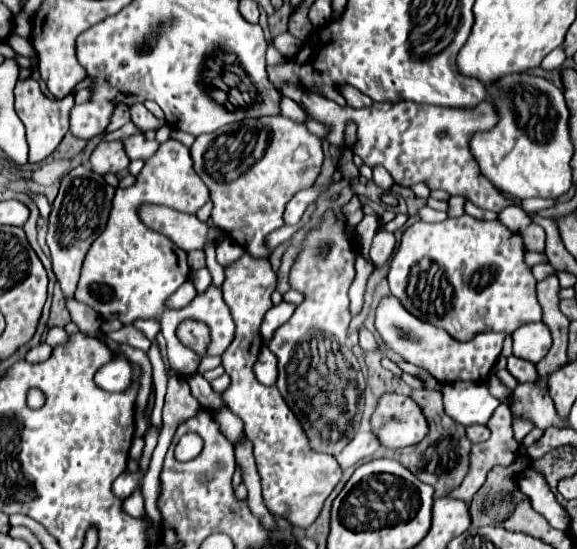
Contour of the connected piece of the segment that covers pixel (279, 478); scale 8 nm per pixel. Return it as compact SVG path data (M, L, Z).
M244 254L238 262L226 268L222 296L234 318L236 332L232 344L222 354L222 366L230 376L230 386L222 392L222 402L230 412L242 418L246 436L254 446L254 460L266 508L300 528L308 528L318 518L324 500L340 482L342 468L334 456L310 450L308 438L304 438L304 430L300 430L300 422L296 422L296 416L286 406L278 388L264 386L254 376L252 366L262 348L260 324L264 314L272 308L270 294L274 288L276 274L272 272L270 262L252 262L252 258Z

